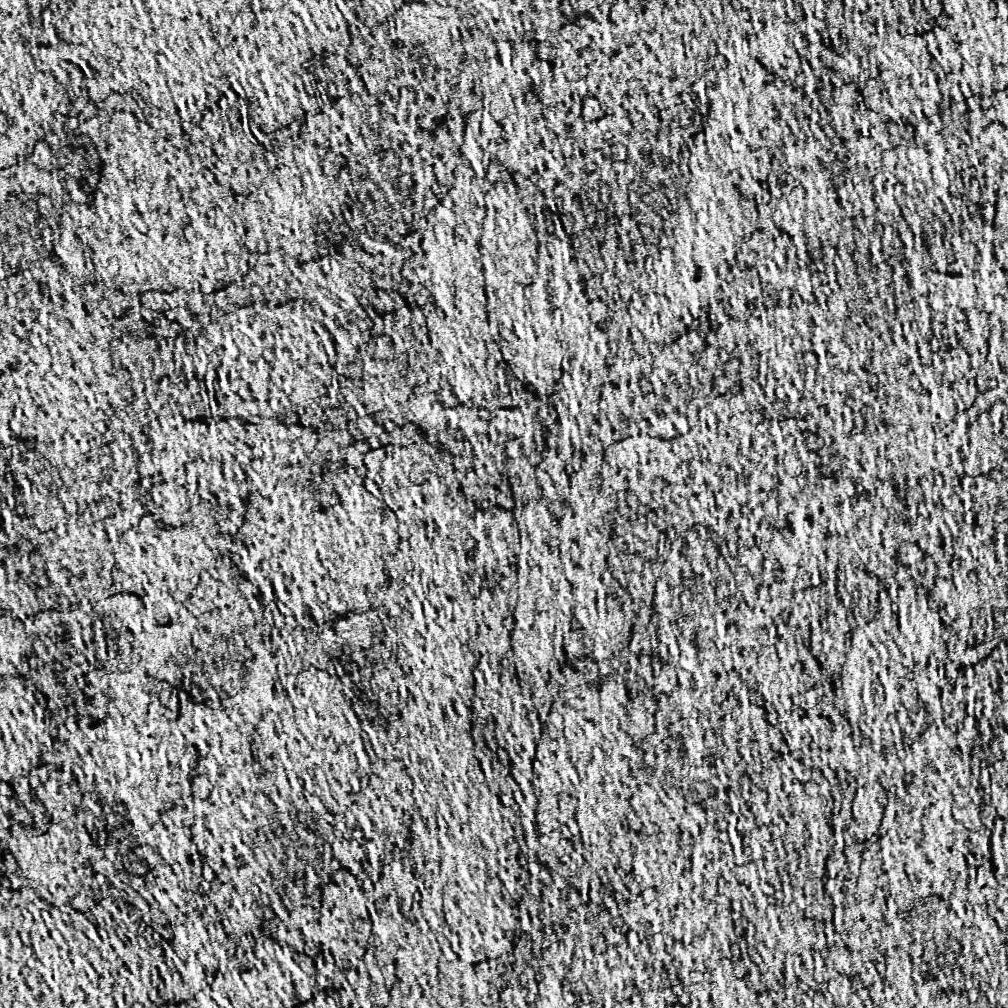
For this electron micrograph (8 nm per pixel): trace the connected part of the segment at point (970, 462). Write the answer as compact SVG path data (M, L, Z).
M981 415L973 425L969 425L959 451L963 455L967 475L987 475L999 465L999 453L993 445L993 433L987 415Z

